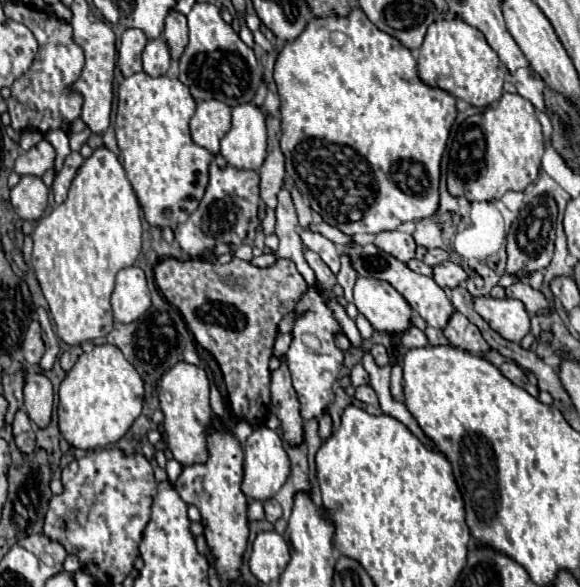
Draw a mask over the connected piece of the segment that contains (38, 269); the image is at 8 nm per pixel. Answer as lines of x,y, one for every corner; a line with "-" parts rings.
99,147
77,169
67,199
33,229
31,265
49,303
57,335
67,345
105,337
113,329
109,299
115,275
123,267
131,267
139,251
141,207
117,155

